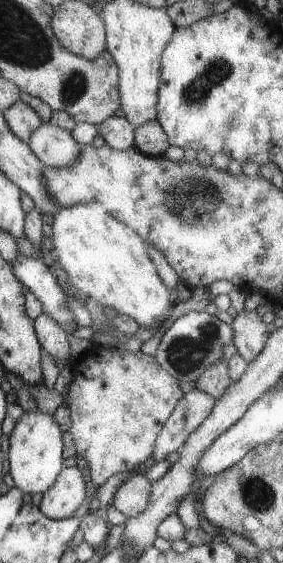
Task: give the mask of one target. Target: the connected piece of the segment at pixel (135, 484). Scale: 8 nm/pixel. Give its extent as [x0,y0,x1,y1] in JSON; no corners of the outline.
[108,472,152,517]

